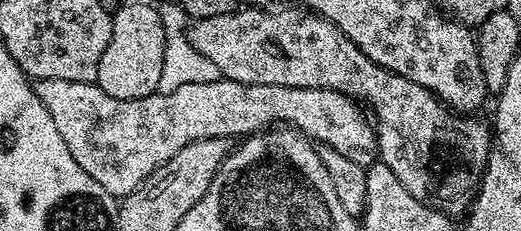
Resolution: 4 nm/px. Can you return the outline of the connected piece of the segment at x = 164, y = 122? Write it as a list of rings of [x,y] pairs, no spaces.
[[[220,77],[217,81],[181,85],[172,91],[154,93],[140,99],[121,100],[105,93],[96,82],[74,83],[37,79],[34,80],[33,86],[37,97],[41,97],[41,105],[49,109],[49,117],[53,117],[57,133],[61,133],[65,145],[69,145],[73,161],[77,161],[77,165],[81,165],[81,169],[85,169],[85,173],[89,173],[89,177],[93,177],[93,181],[97,181],[97,185],[105,189],[105,193],[116,197],[132,195],[156,169],[165,165],[169,157],[173,157],[173,153],[181,153],[181,149],[185,149],[185,145],[193,141],[227,139],[232,137],[231,135],[246,137],[276,125],[286,125],[298,131],[300,135],[306,135],[316,144],[337,149],[337,153],[349,157],[349,161],[364,165],[376,162],[379,150],[372,120],[365,114],[364,108],[351,96],[328,87],[253,85]]]

